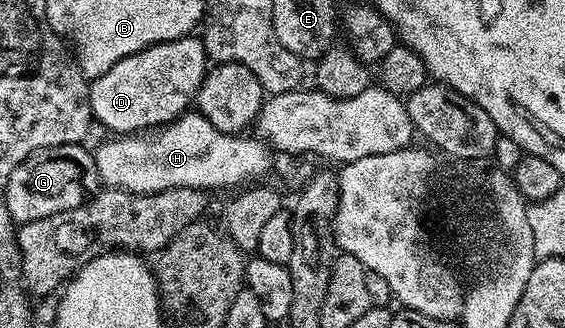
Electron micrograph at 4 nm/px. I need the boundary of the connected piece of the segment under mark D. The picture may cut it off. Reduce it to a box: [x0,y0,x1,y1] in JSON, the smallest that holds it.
[90,36,208,136]

